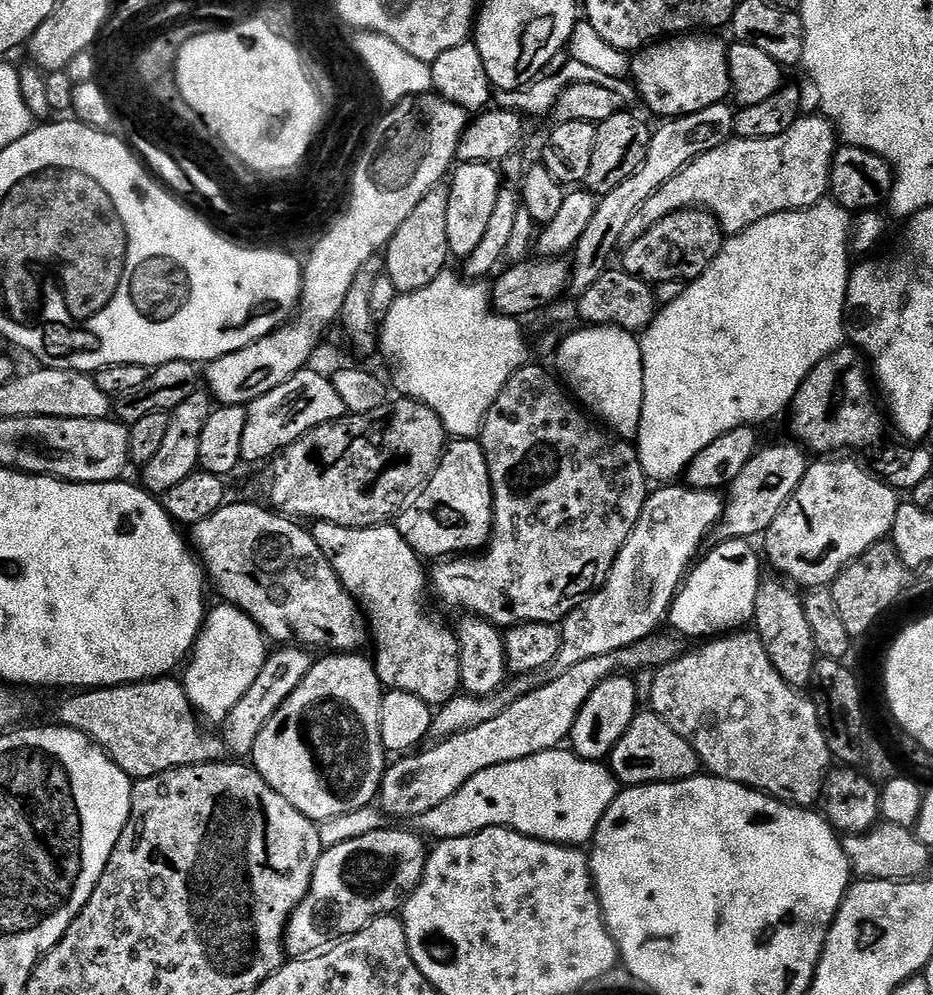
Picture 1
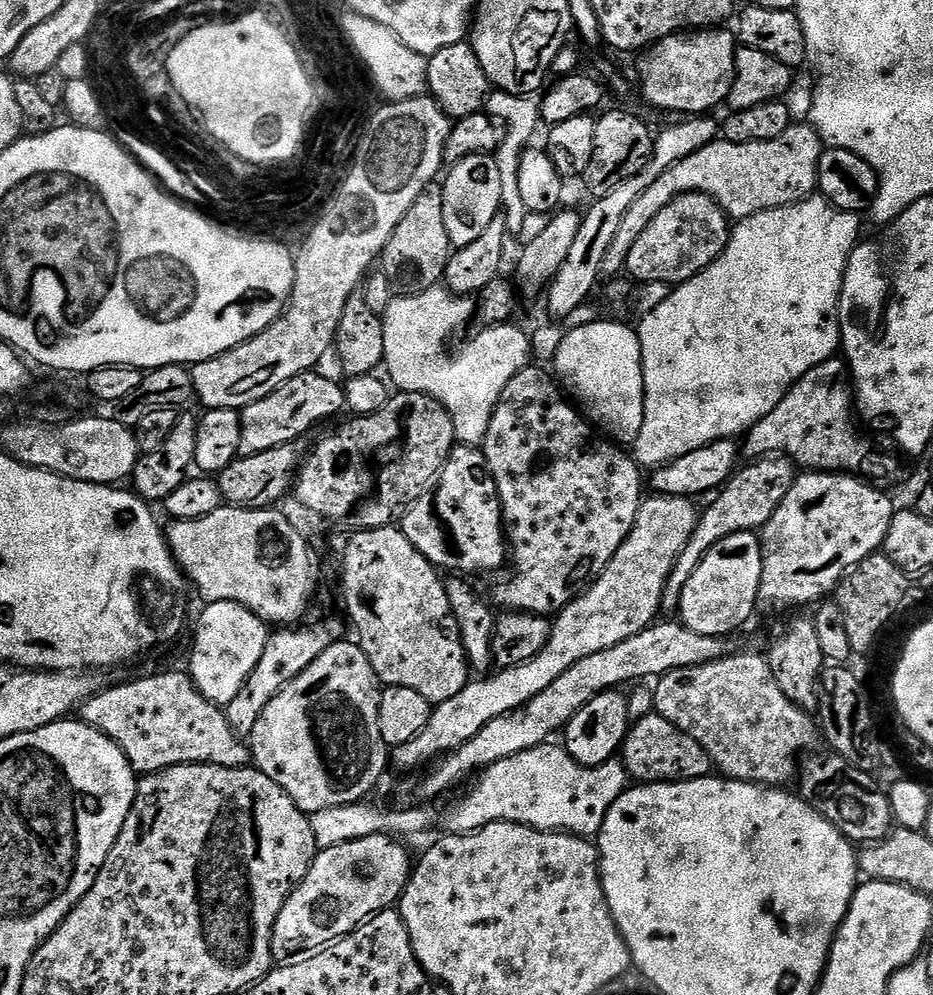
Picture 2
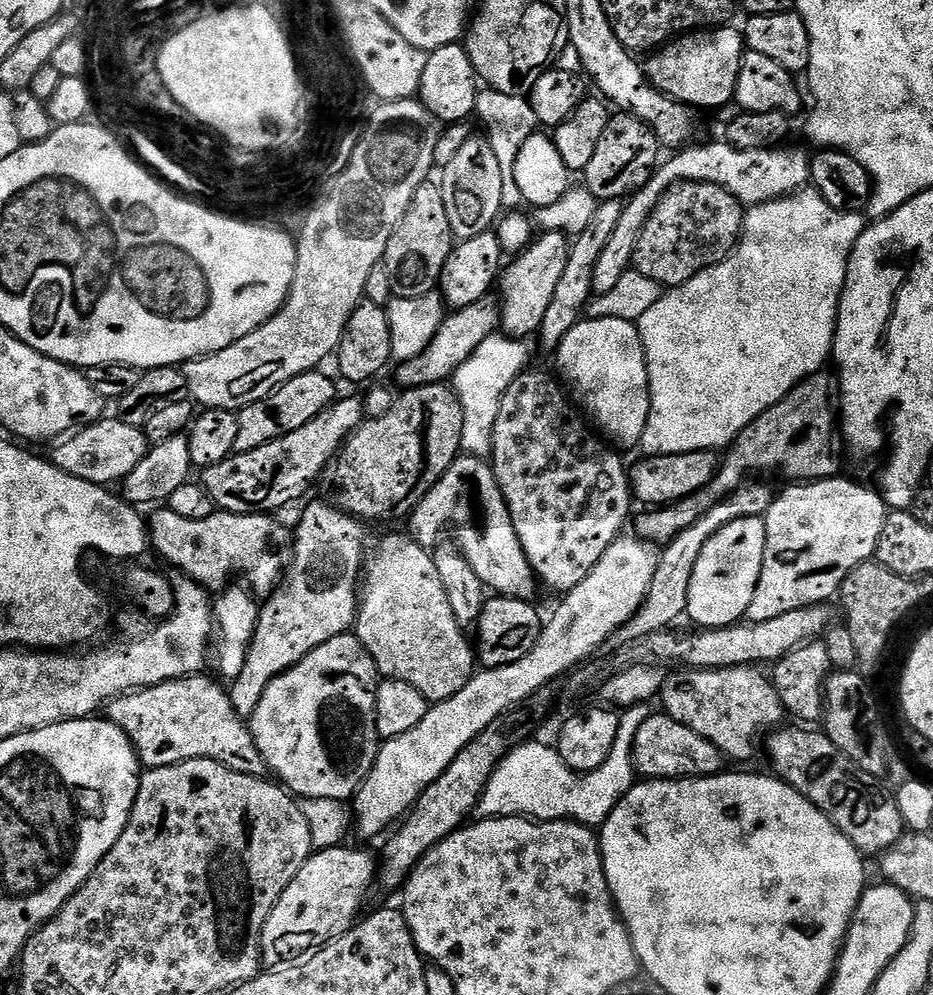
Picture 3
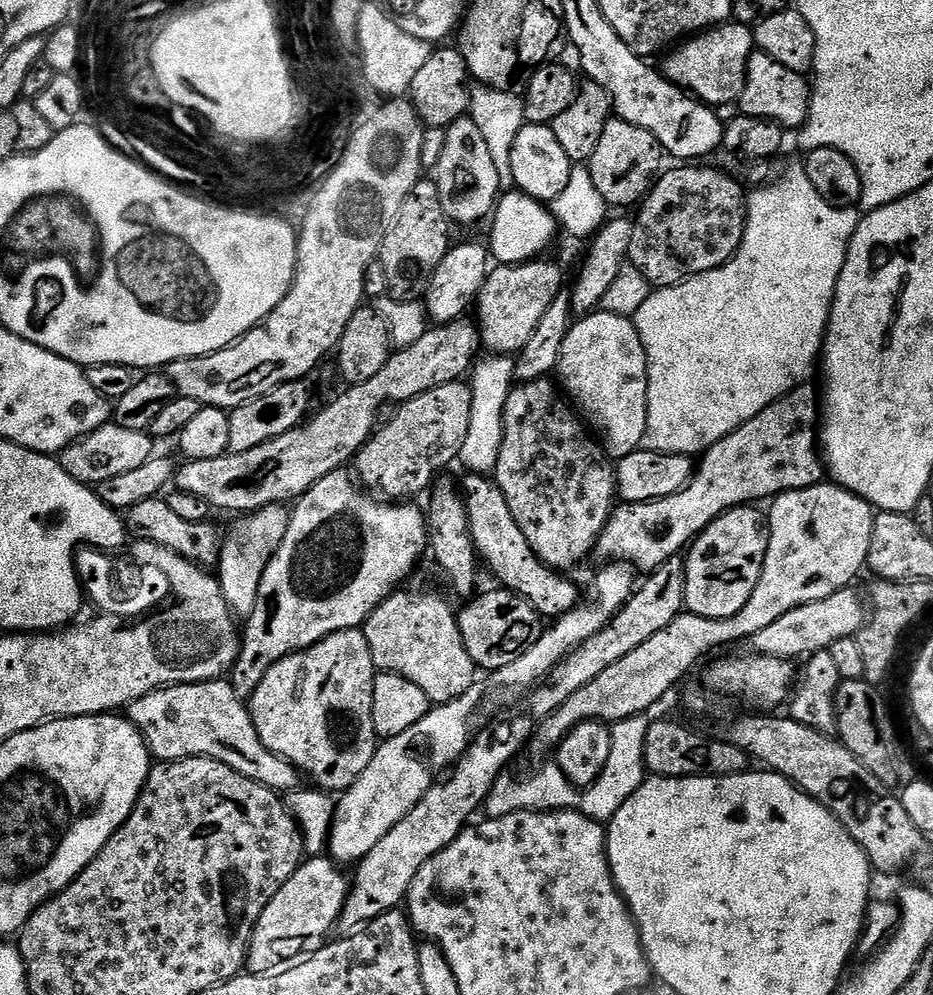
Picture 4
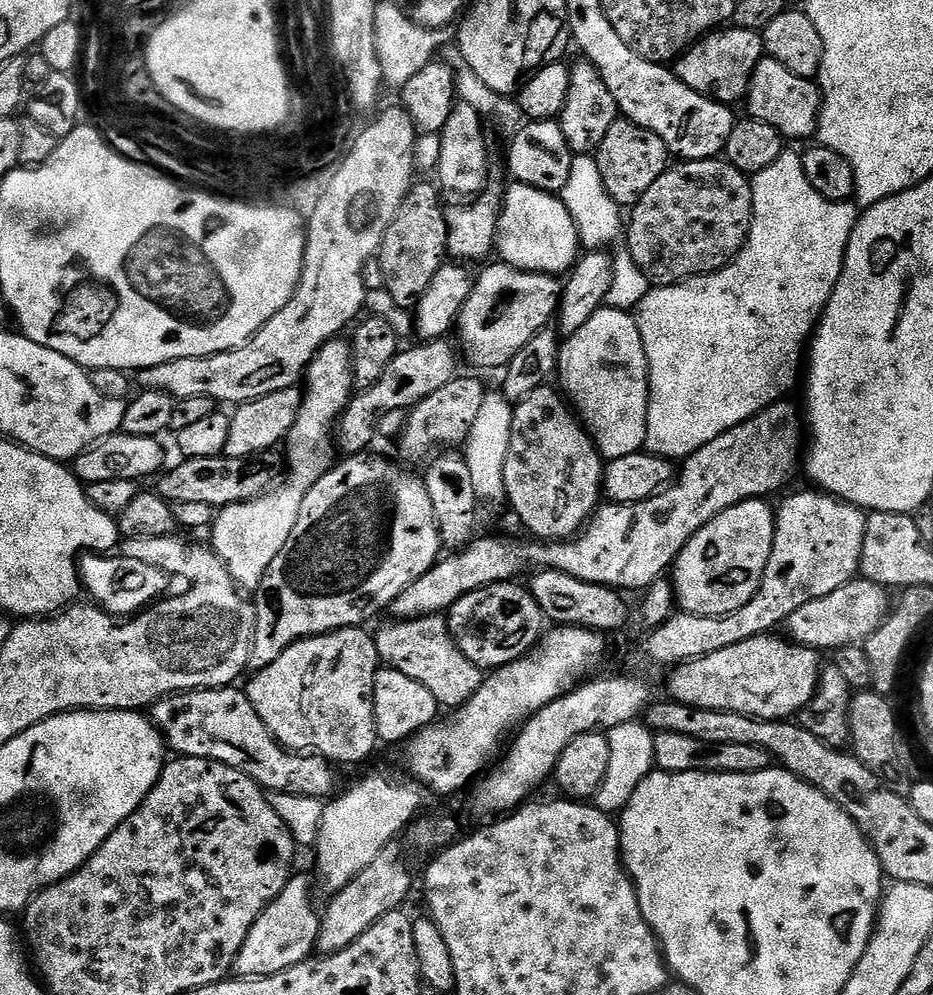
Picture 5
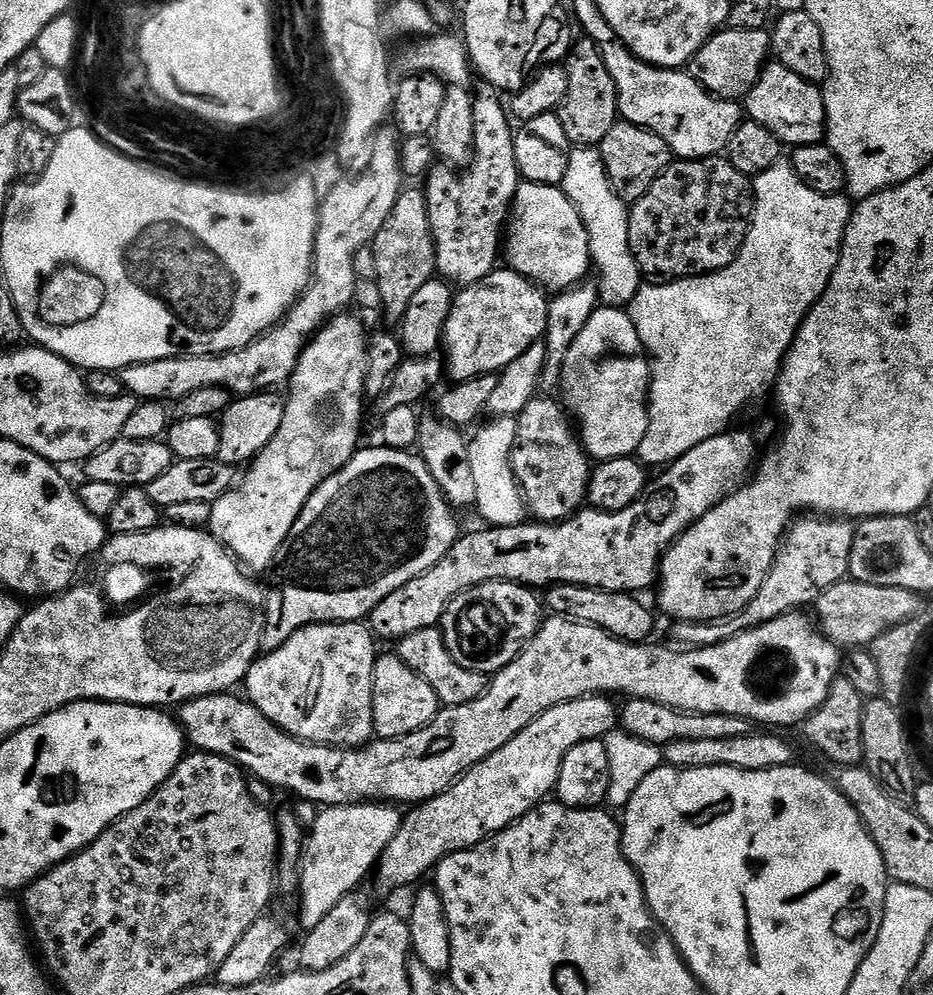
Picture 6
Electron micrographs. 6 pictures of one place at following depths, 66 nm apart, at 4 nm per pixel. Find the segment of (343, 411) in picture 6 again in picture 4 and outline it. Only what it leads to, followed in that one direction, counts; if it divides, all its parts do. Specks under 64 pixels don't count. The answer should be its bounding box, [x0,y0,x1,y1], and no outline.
[218,504,289,618]

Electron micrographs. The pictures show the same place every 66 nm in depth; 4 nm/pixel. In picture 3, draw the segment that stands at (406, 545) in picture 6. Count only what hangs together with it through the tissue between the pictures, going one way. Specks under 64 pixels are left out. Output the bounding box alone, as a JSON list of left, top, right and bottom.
[227,500,362,718]

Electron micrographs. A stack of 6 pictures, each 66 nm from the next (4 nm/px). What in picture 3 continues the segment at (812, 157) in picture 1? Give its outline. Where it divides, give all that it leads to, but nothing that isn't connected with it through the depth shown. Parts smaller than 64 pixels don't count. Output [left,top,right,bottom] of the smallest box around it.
[592,142,810,296]

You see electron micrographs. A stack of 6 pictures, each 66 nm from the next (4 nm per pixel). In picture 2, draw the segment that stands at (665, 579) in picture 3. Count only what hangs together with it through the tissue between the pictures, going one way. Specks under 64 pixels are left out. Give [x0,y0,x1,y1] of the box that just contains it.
[662,458,798,613]

